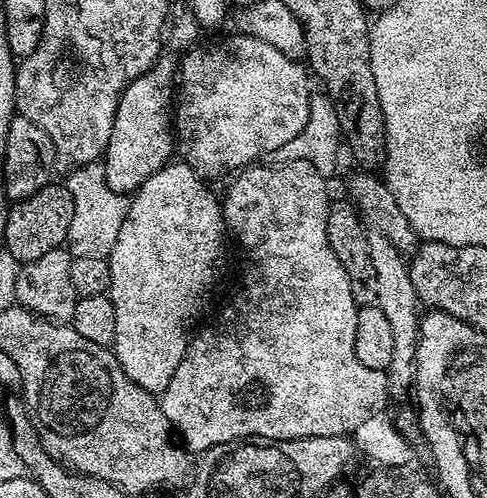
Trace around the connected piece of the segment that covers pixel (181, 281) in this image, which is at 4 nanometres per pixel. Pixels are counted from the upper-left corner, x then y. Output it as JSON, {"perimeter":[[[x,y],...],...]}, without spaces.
{"perimeter":[[[171,163],[165,165],[160,171],[156,171],[156,175],[148,178],[133,194],[130,210],[126,212],[126,218],[120,227],[120,235],[116,239],[116,247],[112,247],[108,258],[112,271],[112,283],[108,296],[116,311],[116,339],[112,346],[114,354],[120,367],[124,367],[128,379],[132,379],[144,391],[155,395],[162,394],[164,387],[168,387],[168,379],[172,379],[172,375],[176,375],[176,367],[180,367],[180,359],[184,359],[186,348],[189,347],[192,336],[190,321],[197,319],[198,312],[202,309],[202,300],[205,299],[206,292],[214,285],[214,276],[218,273],[218,260],[222,257],[222,240],[228,237],[219,198],[217,196],[214,198],[213,191],[206,185],[209,184],[198,176],[198,172],[185,163]]]}

